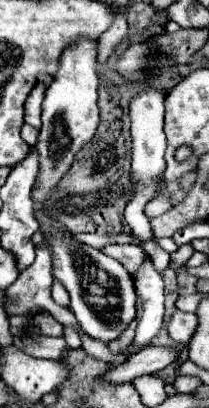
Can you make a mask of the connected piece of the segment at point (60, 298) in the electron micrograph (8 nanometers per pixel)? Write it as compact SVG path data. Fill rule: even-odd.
M53 278L52 282L51 295L57 305L61 305L61 307L67 307L69 305L69 293L67 293L67 289L63 287L61 281L55 278Z

